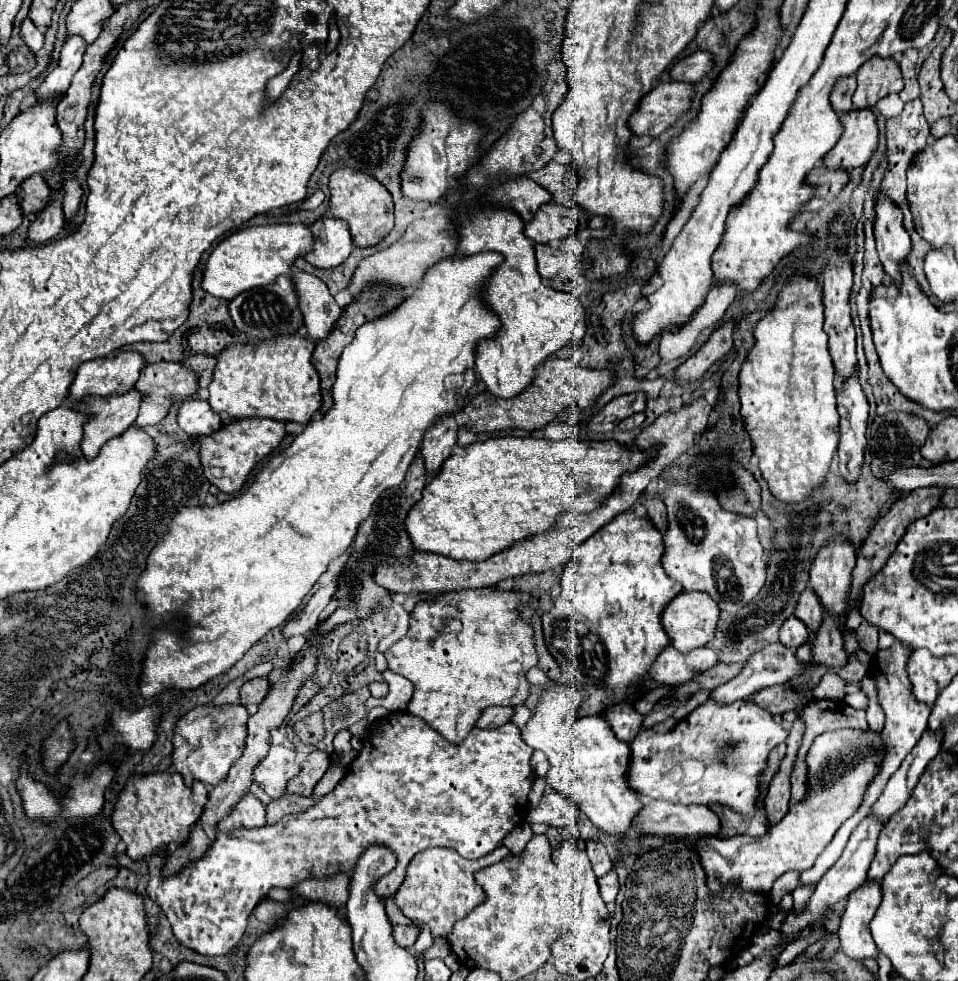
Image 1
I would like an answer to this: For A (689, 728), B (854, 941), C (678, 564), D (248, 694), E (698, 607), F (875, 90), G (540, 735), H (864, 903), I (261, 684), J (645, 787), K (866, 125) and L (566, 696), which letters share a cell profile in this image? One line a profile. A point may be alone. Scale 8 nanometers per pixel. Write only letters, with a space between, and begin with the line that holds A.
A J
B H
C
D I
E
F
G L
K

